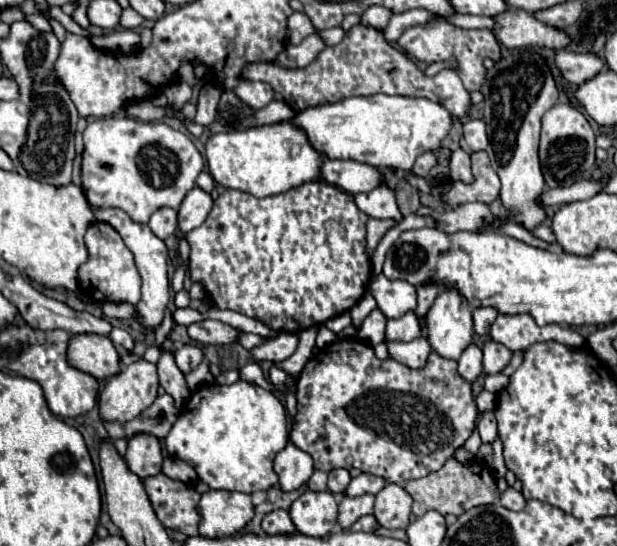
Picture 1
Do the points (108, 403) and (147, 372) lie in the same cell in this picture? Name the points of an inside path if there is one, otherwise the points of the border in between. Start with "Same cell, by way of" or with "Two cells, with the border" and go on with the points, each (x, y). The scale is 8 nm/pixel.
Same cell, by way of (129, 381), (138, 386)

